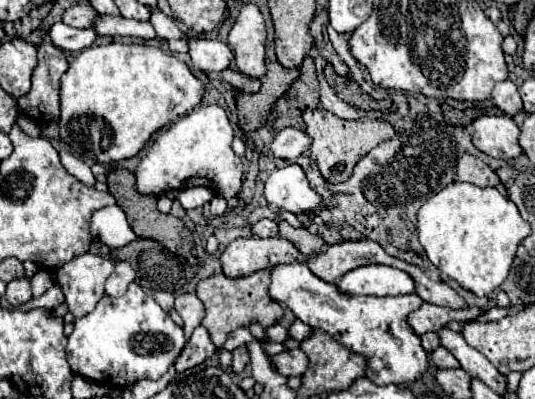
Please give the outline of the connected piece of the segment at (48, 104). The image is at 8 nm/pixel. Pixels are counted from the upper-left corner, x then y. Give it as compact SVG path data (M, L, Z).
M52 43L38 47L38 65L32 73L32 89L18 99L20 113L44 127L60 119L60 77L68 71L68 59Z

